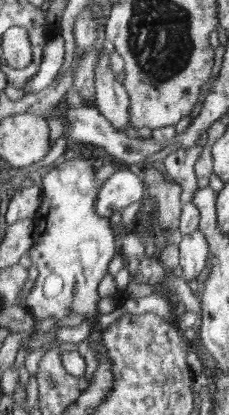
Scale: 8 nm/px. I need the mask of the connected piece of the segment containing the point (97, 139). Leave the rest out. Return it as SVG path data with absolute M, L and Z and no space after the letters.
M84 106L81 108L68 109L68 112L63 114L65 116L65 132L66 126L70 126L69 138L72 142L68 143L69 146L74 146L77 142L82 142L83 145L91 144L104 148L111 158L118 158L132 167L139 167L141 162L148 158L156 151L163 148L170 148L170 145L161 145L158 141L150 138L147 141L142 140L140 137L133 139L124 132L120 132L114 125L105 117L100 114L96 106Z

